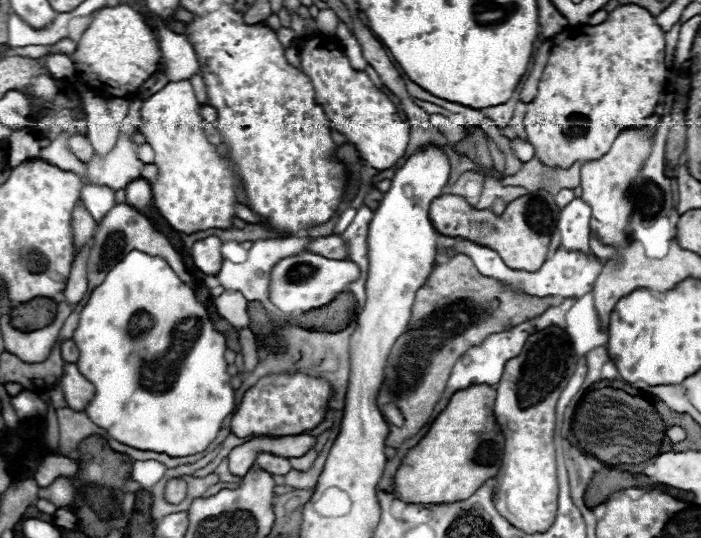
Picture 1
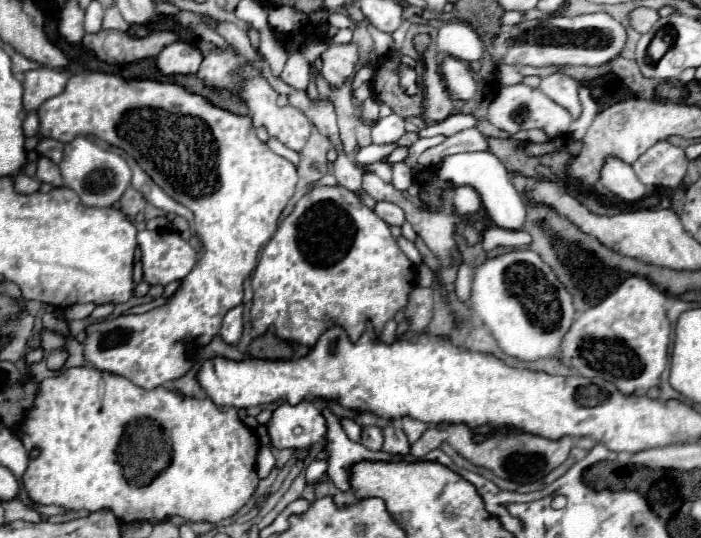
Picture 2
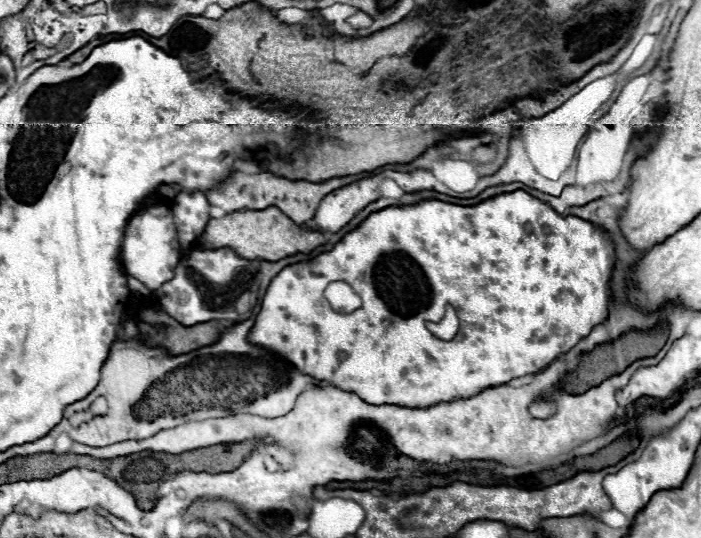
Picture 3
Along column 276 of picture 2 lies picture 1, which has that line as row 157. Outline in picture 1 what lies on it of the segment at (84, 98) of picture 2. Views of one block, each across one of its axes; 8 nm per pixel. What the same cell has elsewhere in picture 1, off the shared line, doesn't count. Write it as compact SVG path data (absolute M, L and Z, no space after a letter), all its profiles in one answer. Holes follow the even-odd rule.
M188 80L168 82L162 90L142 102L140 132L154 148L158 180L152 184L152 196L166 222L184 234L208 228L232 228L236 194L236 176L228 158L224 158L202 132L198 116L200 102Z

